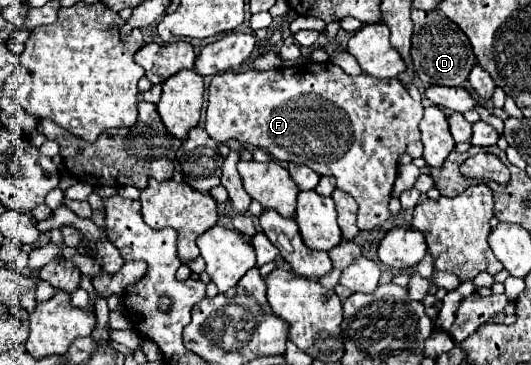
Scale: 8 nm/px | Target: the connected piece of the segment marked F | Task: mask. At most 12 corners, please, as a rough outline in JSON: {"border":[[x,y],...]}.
{"border":[[325,61],[225,71],[205,129],[391,217],[423,105]]}

